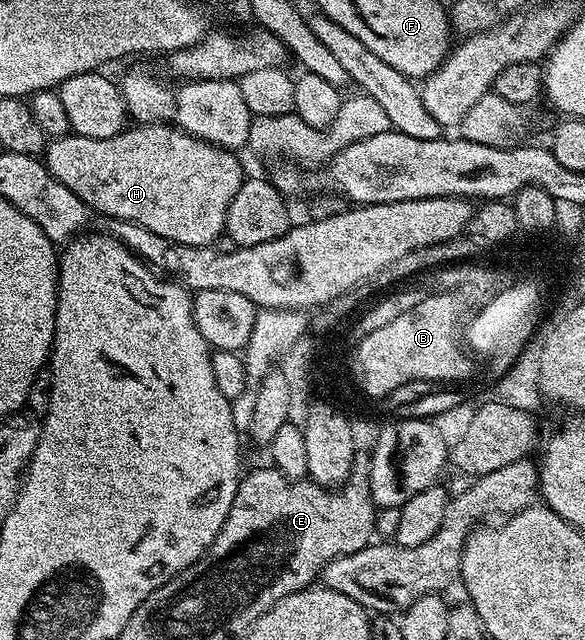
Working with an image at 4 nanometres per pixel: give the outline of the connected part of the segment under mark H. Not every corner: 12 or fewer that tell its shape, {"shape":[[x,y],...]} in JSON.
{"shape":[[165,122],[55,136],[47,170],[110,220],[211,247],[244,179]]}

